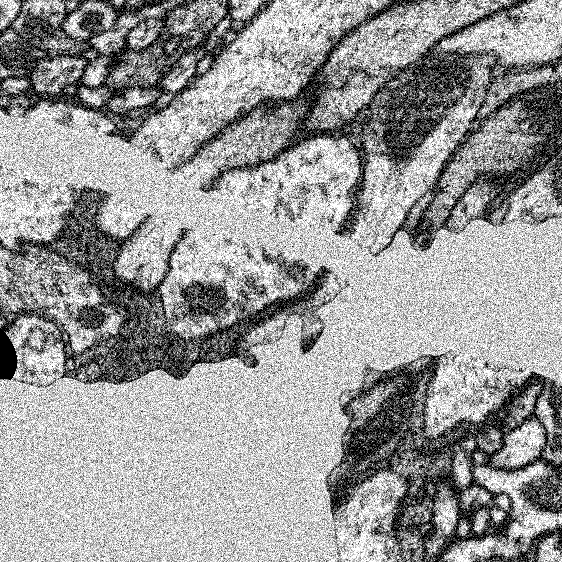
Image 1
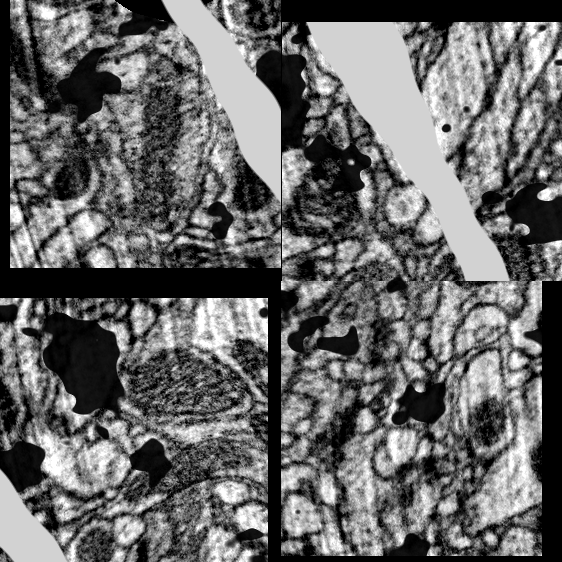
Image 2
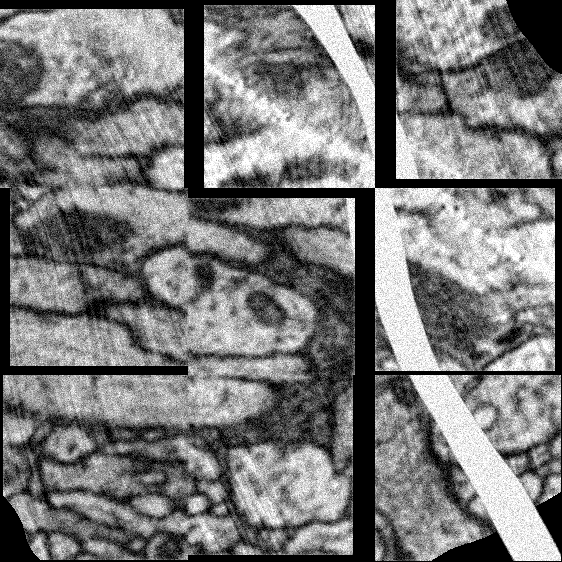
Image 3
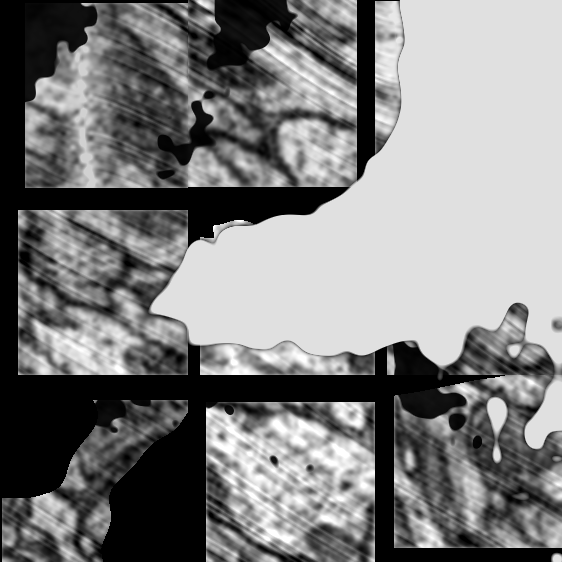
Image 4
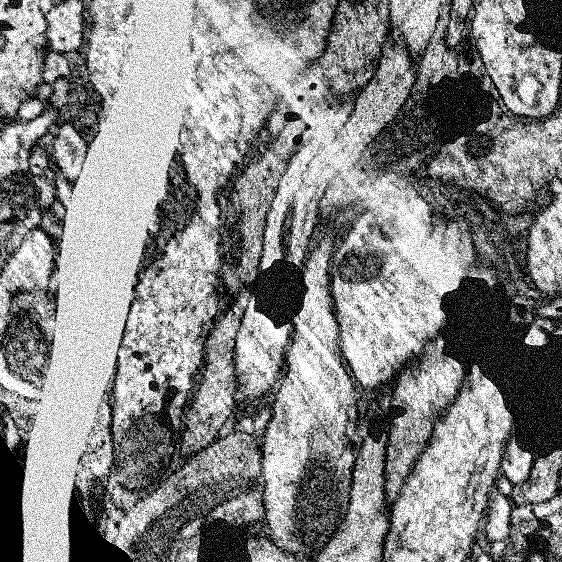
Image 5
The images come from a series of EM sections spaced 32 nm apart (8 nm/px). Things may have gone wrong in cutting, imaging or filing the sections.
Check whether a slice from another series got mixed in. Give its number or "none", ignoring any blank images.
2

